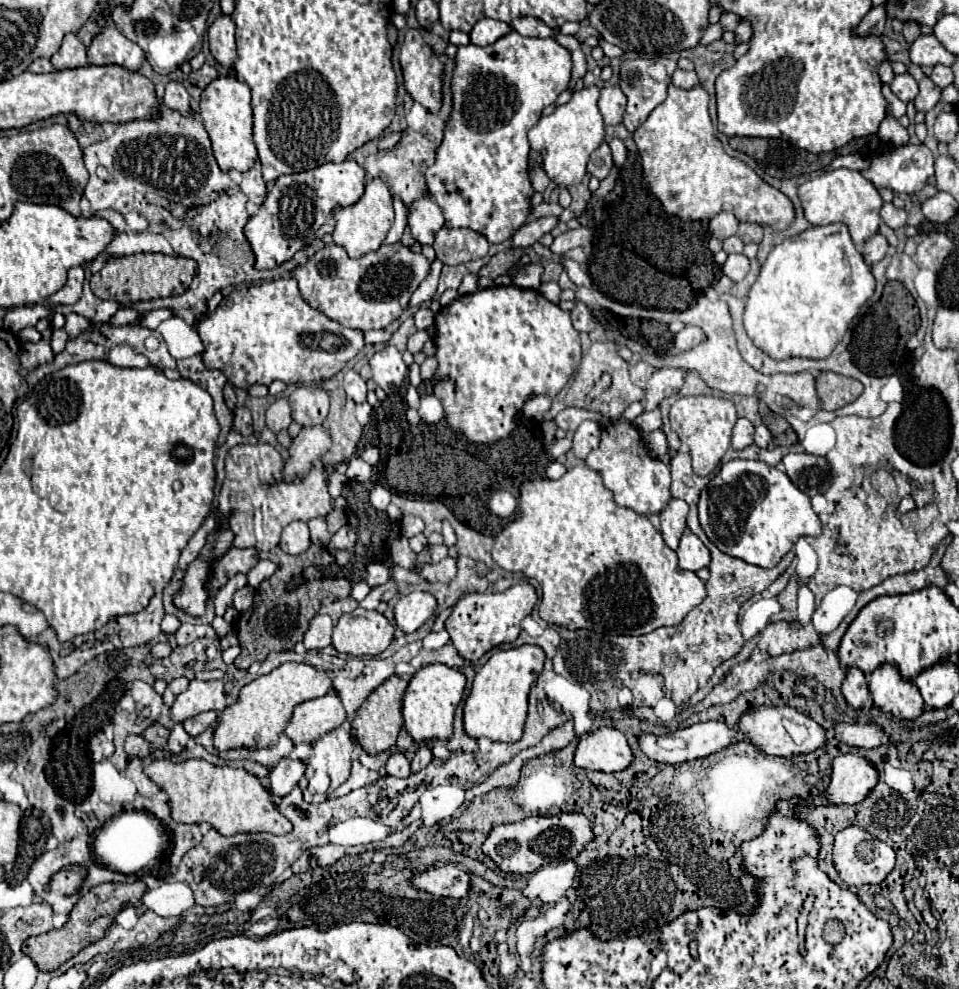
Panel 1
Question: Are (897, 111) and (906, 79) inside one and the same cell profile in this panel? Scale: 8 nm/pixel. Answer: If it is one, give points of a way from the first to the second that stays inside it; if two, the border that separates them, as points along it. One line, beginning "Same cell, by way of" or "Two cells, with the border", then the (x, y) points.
Two cells, with the border (890, 85), (893, 94), (895, 94), (895, 96), (897, 96), (899, 100), (905, 102), (906, 105)

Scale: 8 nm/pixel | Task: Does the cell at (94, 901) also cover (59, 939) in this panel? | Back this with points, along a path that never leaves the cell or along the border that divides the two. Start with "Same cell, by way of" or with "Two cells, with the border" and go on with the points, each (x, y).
Same cell, by way of (83, 926)

